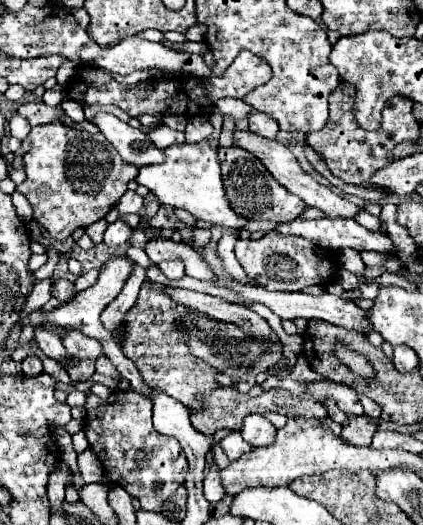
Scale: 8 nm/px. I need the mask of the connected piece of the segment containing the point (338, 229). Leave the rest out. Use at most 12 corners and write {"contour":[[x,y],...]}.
{"contour":[[346,217],[278,225],[326,249],[394,253],[392,239]]}

